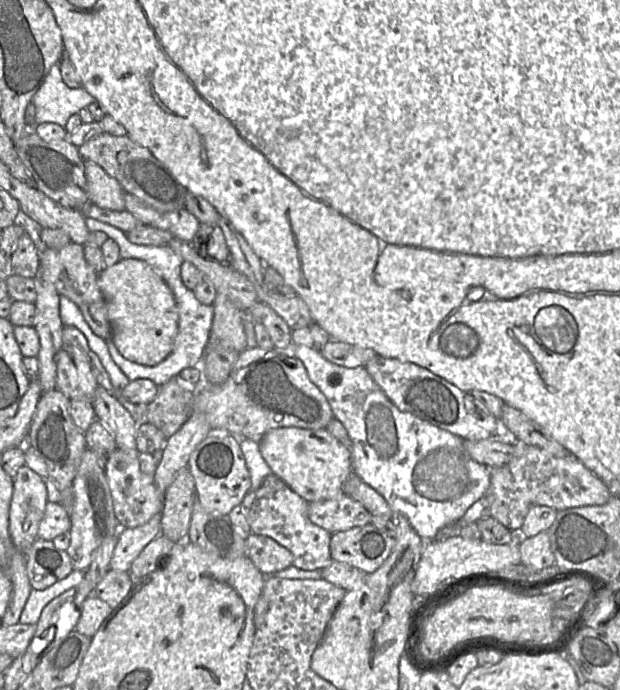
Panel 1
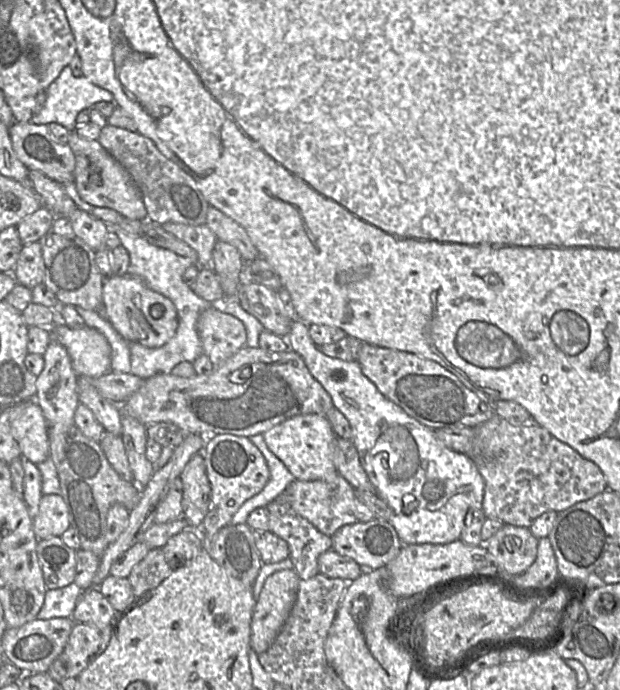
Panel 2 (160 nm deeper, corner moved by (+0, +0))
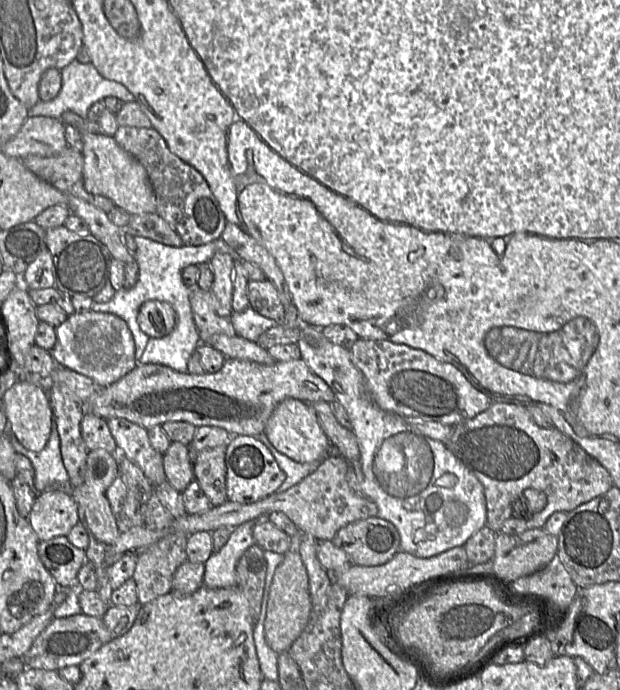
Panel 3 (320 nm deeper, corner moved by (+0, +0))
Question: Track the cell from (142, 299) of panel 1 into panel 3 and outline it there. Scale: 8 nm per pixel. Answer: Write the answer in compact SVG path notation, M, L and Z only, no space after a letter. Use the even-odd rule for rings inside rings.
M149 300L142 304L138 313L140 329L150 338L169 335L177 324L174 308L167 302Z

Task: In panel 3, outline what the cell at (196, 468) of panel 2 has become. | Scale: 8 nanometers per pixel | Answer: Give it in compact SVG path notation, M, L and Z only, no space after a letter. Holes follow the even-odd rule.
M226 445L205 448L194 453L194 480L213 507L227 501L225 456Z

